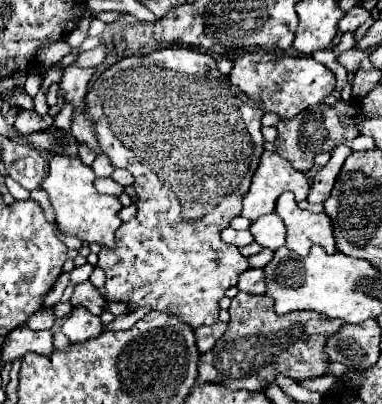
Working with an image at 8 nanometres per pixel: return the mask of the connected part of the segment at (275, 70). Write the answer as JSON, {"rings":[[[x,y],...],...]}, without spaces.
{"rings":[[[265,50],[237,56],[233,60],[229,80],[243,92],[247,92],[251,98],[259,98],[263,102],[265,112],[275,112],[281,118],[293,118],[305,108],[323,102],[323,98],[329,96],[335,88],[335,74],[311,56],[291,56],[285,52]]]}

